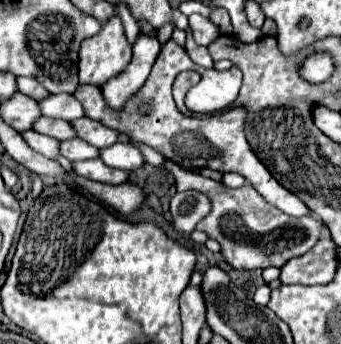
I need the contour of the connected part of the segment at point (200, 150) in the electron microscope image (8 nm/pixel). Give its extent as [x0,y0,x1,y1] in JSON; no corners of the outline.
[74,40,310,216]

